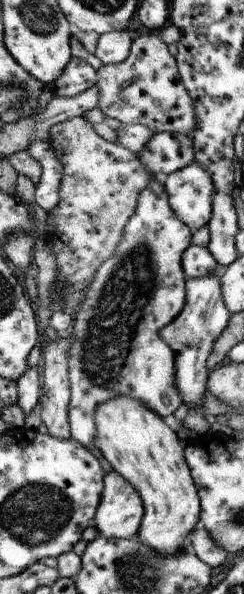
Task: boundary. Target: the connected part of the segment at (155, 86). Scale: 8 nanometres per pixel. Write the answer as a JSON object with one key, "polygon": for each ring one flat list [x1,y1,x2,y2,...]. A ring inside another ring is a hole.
{"polygon":[[157,32,140,36,131,46,126,60,115,65,102,65,95,84,99,90,98,108,106,117,124,123,140,123,156,133,191,134,198,129,198,114,179,73,179,65]]}

